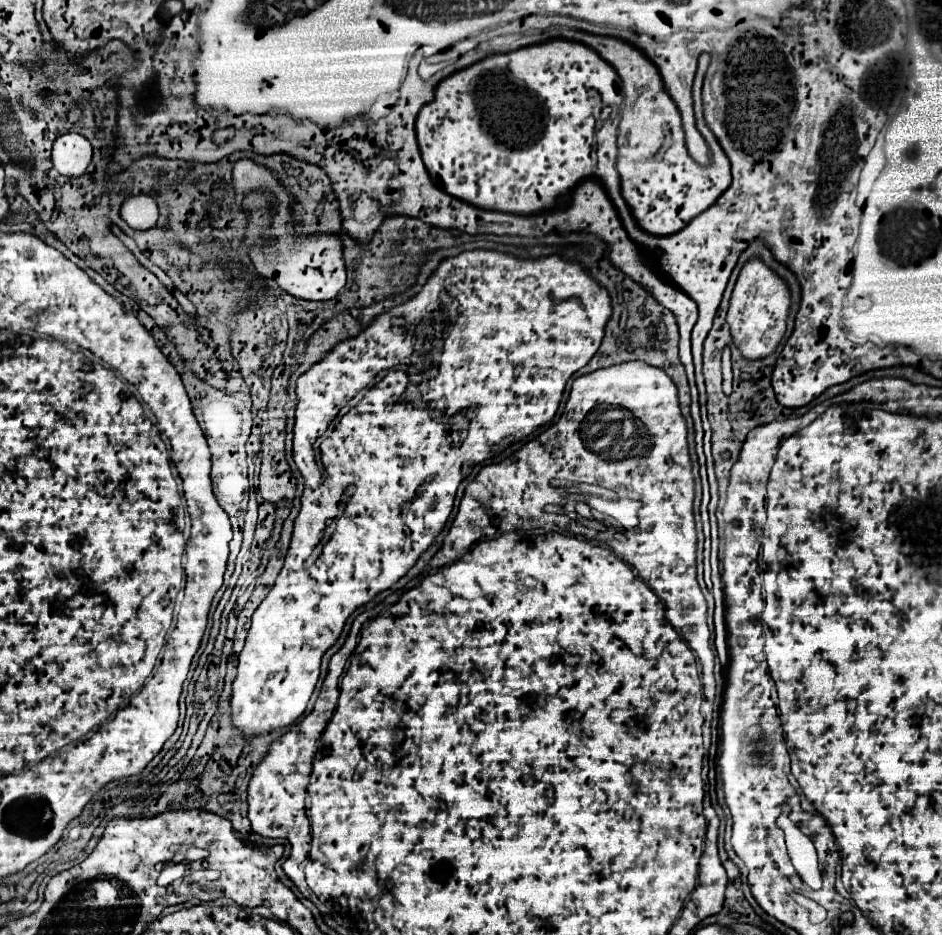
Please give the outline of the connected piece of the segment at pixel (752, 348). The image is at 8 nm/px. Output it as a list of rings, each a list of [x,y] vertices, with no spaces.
[[[757,258],[745,264],[733,288],[731,306],[727,312],[727,324],[731,326],[733,342],[745,358],[749,360],[765,358],[777,348],[777,344],[785,336],[785,320],[787,320],[789,304],[791,304],[789,290],[773,270],[769,270]]]

